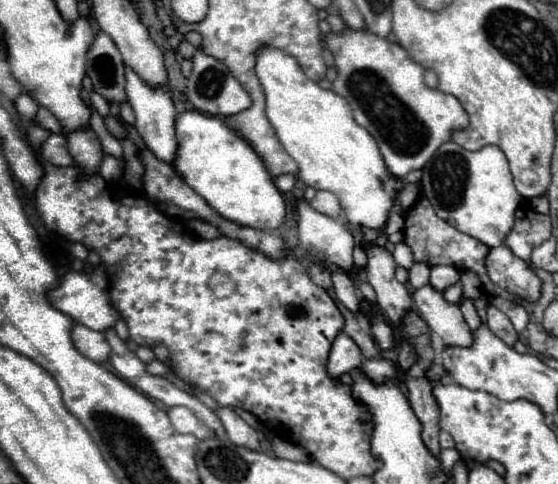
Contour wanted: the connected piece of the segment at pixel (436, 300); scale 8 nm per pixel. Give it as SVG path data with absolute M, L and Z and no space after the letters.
M424 285L412 293L412 301L420 317L436 335L442 337L446 345L468 347L472 343L472 333L458 305L446 303L442 291L434 289L432 285Z

